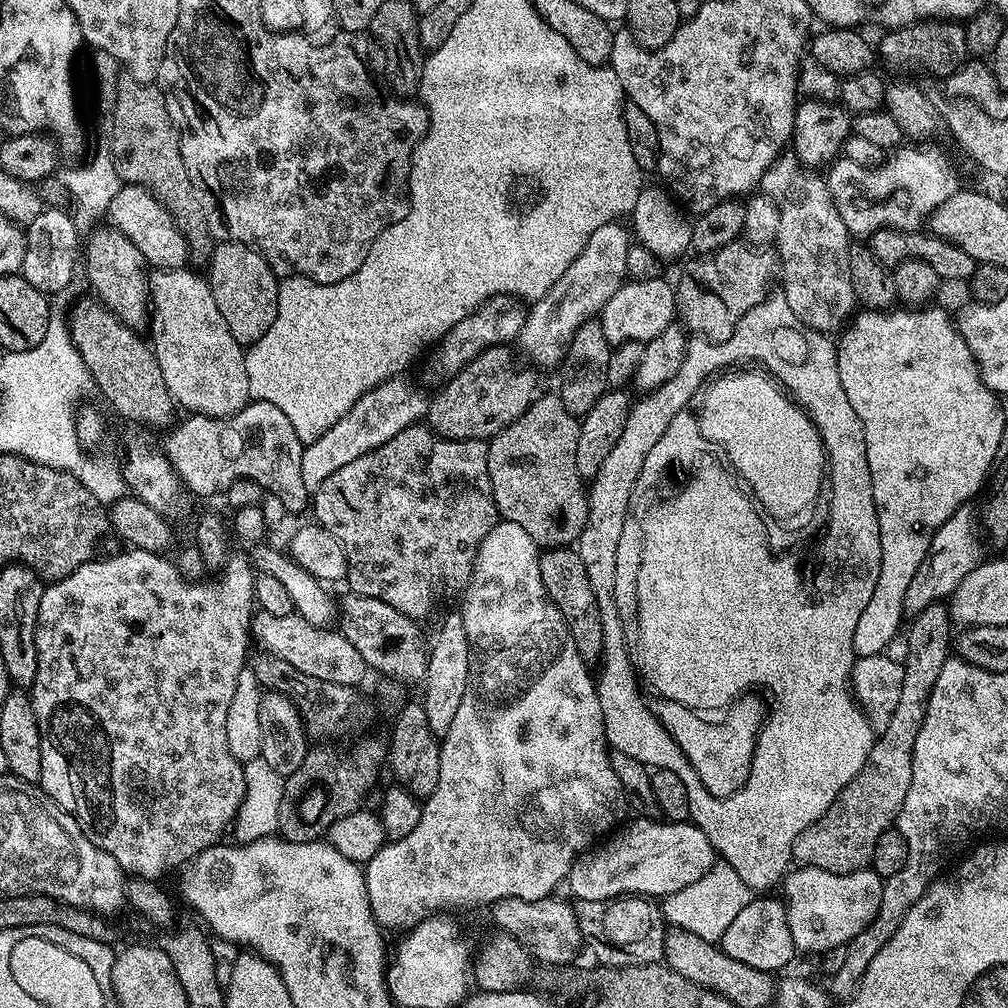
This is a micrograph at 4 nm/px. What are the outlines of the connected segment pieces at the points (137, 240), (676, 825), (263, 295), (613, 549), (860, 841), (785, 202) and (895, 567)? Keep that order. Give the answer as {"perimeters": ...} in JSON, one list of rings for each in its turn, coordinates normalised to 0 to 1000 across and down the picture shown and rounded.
{"perimeters":[[[[123,183],[110,197],[105,218],[110,225],[125,232],[133,244],[137,244],[144,263],[151,265],[152,262],[152,267],[162,268],[181,266],[188,261],[187,238],[179,229],[179,223],[146,187],[140,187],[137,183]]],[[[631,813],[624,821],[616,820],[610,827],[604,828],[598,834],[599,838],[596,836],[594,839],[588,839],[572,849],[562,870],[563,876],[571,877],[572,891],[596,895],[610,893],[620,887],[630,887],[636,891],[652,891],[651,889],[660,891],[690,875],[706,861],[708,856],[706,837],[691,817],[651,813]]],[[[229,236],[223,239],[211,245],[210,256],[204,263],[204,277],[210,286],[212,300],[216,300],[216,308],[220,308],[220,315],[224,315],[224,323],[228,323],[228,331],[232,331],[238,342],[248,343],[272,323],[278,278],[259,250]]],[[[684,356],[681,361],[681,367],[669,371],[669,375],[665,375],[665,379],[661,379],[652,389],[636,392],[634,394],[635,398],[633,398],[632,401],[630,398],[630,400],[624,404],[621,424],[617,426],[617,431],[613,434],[613,438],[609,441],[609,446],[605,446],[604,453],[602,453],[601,458],[597,460],[597,466],[595,466],[591,472],[586,473],[585,483],[582,485],[583,517],[575,531],[573,547],[576,552],[577,561],[579,561],[580,567],[583,570],[585,581],[596,596],[608,594],[607,583],[610,575],[613,542],[621,527],[619,519],[622,514],[626,487],[629,486],[630,476],[637,472],[639,451],[648,444],[649,438],[653,438],[653,435],[657,435],[661,423],[665,423],[665,419],[673,411],[673,407],[677,407],[681,403],[681,399],[685,399],[685,395],[693,387],[694,382],[699,380],[701,373],[698,372],[700,372],[705,365],[706,361],[702,357],[698,357],[693,361],[692,358]]],[[[865,740],[855,763],[832,786],[819,808],[796,823],[785,840],[787,854],[793,860],[810,861],[823,866],[858,864],[865,855],[867,837],[873,827],[888,818],[906,772],[906,759],[869,758]]],[[[778,153],[762,167],[760,173],[754,178],[754,187],[765,195],[772,208],[774,219],[768,249],[770,248],[774,253],[774,278],[778,281],[776,292],[784,308],[788,308],[791,315],[802,325],[807,325],[809,329],[832,330],[842,320],[851,303],[843,272],[843,248],[841,247],[843,232],[839,228],[839,220],[835,220],[823,196],[818,176],[793,163],[789,154]]],[[[922,304],[916,308],[892,308],[893,310],[889,310],[890,308],[854,309],[844,318],[843,323],[838,324],[832,330],[831,340],[829,341],[831,375],[835,375],[835,387],[839,387],[839,395],[843,395],[843,403],[847,403],[847,411],[851,411],[851,415],[855,419],[855,427],[859,431],[859,454],[863,458],[863,474],[867,482],[867,502],[871,510],[871,526],[873,527],[875,537],[873,572],[871,573],[869,583],[866,585],[866,592],[863,593],[859,603],[855,605],[854,613],[851,614],[851,619],[847,626],[846,645],[850,652],[876,648],[880,644],[877,642],[888,633],[889,626],[893,623],[893,615],[896,616],[898,614],[897,594],[899,593],[899,584],[903,582],[903,573],[907,573],[911,562],[915,562],[927,529],[951,504],[957,503],[961,499],[959,496],[968,487],[971,489],[977,483],[978,477],[988,458],[990,438],[994,438],[994,427],[998,423],[996,409],[992,406],[991,399],[988,398],[991,397],[989,390],[983,389],[972,378],[970,363],[956,337],[953,336],[952,330],[949,329],[945,314],[943,313],[939,313],[935,307],[929,305]]]]}

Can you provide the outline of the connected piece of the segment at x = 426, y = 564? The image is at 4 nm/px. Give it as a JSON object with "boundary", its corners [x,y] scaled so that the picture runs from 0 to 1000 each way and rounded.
{"boundary":[[[420,420],[408,421],[403,427],[391,431],[391,435],[387,435],[387,438],[375,442],[369,448],[359,450],[359,454],[351,454],[342,458],[340,462],[327,470],[318,481],[312,485],[312,495],[309,497],[308,504],[310,508],[313,507],[313,519],[337,520],[337,524],[332,525],[332,529],[343,546],[345,555],[343,579],[346,579],[345,583],[360,591],[375,593],[379,597],[391,601],[391,605],[403,609],[409,615],[420,616],[420,611],[432,601],[436,591],[440,591],[443,587],[455,588],[464,580],[464,574],[468,572],[468,560],[472,556],[472,547],[476,545],[478,534],[482,534],[482,530],[486,530],[486,526],[492,521],[494,509],[488,493],[488,479],[484,469],[484,441],[478,437],[442,437],[434,433],[428,424],[422,423]]]}

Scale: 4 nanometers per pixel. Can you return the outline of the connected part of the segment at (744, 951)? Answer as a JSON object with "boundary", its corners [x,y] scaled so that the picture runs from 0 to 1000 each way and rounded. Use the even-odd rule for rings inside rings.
{"boundary":[[[758,887],[747,891],[738,903],[733,904],[712,937],[724,950],[752,963],[769,966],[768,964],[777,962],[780,954],[784,954],[784,950],[788,950],[792,945],[784,927],[781,900],[773,892],[765,893],[764,890],[765,888]]]}

